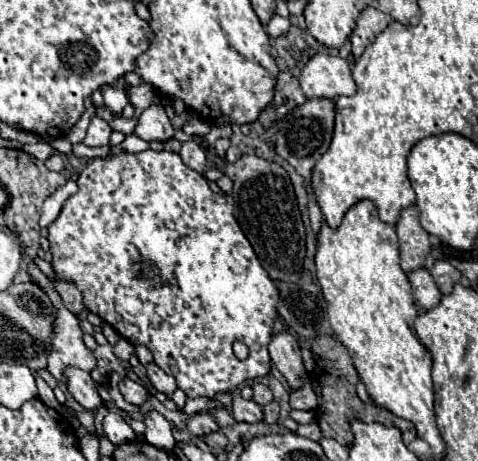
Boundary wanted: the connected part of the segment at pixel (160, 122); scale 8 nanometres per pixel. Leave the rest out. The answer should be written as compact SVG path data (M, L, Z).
M151 104L145 108L139 116L139 122L135 126L135 134L147 142L153 140L167 140L175 134L171 120L167 116L167 110L163 104Z

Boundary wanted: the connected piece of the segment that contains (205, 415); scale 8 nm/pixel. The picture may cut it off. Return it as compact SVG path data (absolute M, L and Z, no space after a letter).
M199 412L195 414L189 422L187 422L187 428L189 432L195 436L195 438L201 438L205 434L211 434L211 432L217 432L219 426L217 422L213 420L213 416L209 412Z

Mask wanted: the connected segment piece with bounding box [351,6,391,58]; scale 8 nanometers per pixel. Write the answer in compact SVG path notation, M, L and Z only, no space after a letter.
M373 6L363 8L359 22L357 22L357 28L351 36L353 56L359 58L363 54L363 50L367 46L371 46L375 42L375 38L389 26L389 22L391 22L391 16L381 12L379 8L373 8Z

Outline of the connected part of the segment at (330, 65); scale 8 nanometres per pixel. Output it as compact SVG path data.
M315 54L299 74L301 90L307 98L353 96L357 86L347 60L329 54Z

